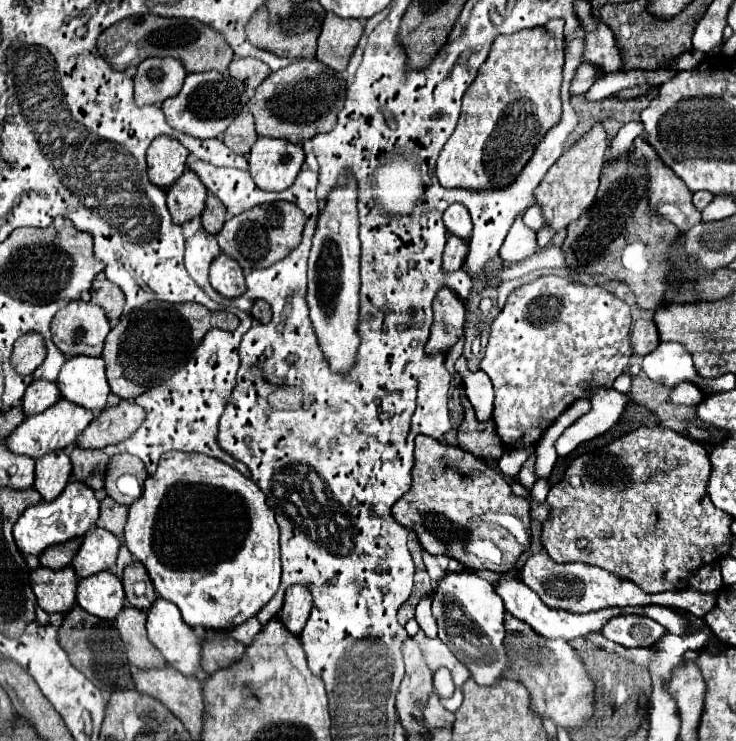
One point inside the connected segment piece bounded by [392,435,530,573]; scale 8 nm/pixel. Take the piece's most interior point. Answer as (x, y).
(450, 486)

